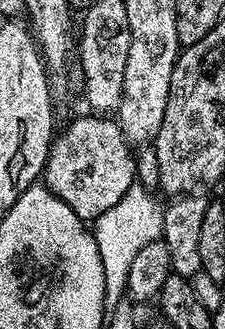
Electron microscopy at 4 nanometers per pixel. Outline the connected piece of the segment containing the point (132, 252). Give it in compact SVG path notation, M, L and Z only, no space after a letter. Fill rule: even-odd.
M135 183L125 193L124 198L115 206L104 211L92 225L92 232L100 251L104 266L105 303L107 308L114 308L124 299L127 292L127 277L132 262L139 251L148 243L161 238L163 229L163 206L140 184Z

